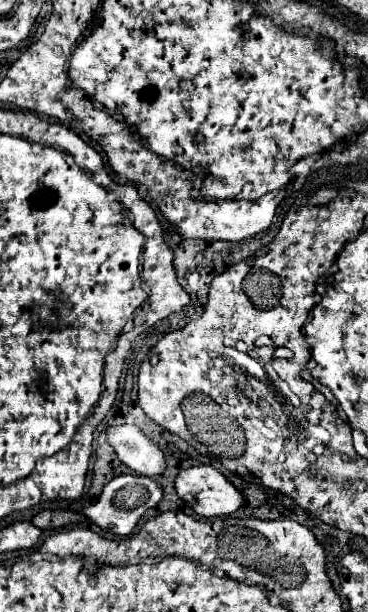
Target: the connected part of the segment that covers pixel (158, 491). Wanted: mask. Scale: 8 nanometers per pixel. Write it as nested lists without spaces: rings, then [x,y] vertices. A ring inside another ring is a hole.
[[[127,474],[127,476],[115,476],[105,488],[103,494],[99,496],[99,500],[89,506],[85,510],[85,516],[95,522],[97,526],[101,526],[103,530],[109,530],[117,536],[127,536],[135,530],[137,522],[141,520],[141,516],[155,508],[163,498],[163,488],[161,484],[157,484],[155,480],[147,478],[147,476],[135,476],[135,474]]]

